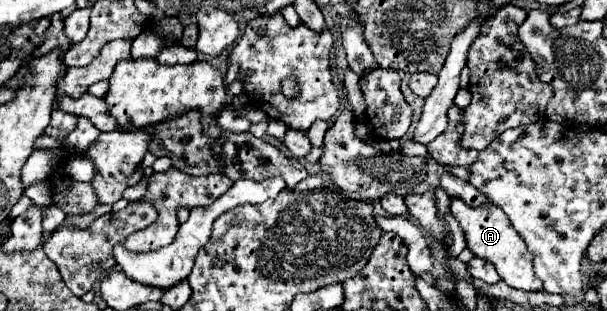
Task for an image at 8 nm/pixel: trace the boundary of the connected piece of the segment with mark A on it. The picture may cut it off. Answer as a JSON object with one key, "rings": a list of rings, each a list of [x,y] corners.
{"rings":[[[450,198],[450,212],[460,222],[460,228],[466,234],[468,248],[476,256],[492,262],[506,284],[520,290],[542,290],[542,282],[534,276],[532,270],[532,254],[528,252],[520,234],[512,228],[512,224],[508,224],[508,216],[504,216],[500,208],[496,208],[490,202],[482,204],[480,208],[472,208],[470,204],[464,204],[460,198]]]}

